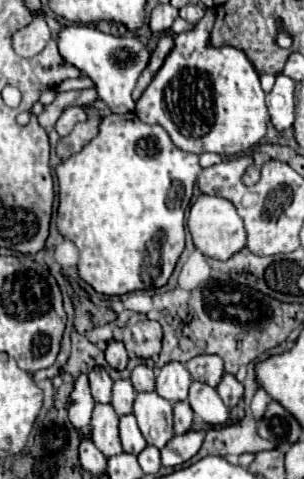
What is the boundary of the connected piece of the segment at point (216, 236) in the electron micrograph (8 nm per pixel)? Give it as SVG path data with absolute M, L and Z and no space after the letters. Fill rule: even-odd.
M201 194L197 202L191 206L187 228L193 236L193 244L197 246L197 250L215 260L229 260L233 254L243 250L247 244L247 232L245 232L241 216L237 214L237 208L223 196Z

